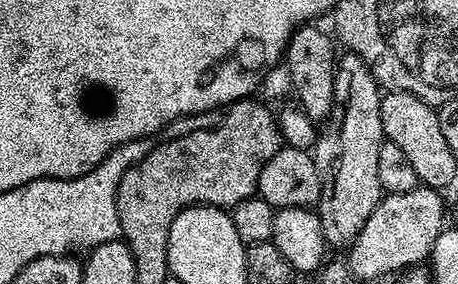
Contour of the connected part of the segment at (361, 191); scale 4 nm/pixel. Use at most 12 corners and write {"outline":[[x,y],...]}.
{"outline":[[342,52],[311,150],[330,250],[381,202],[382,96]]}

